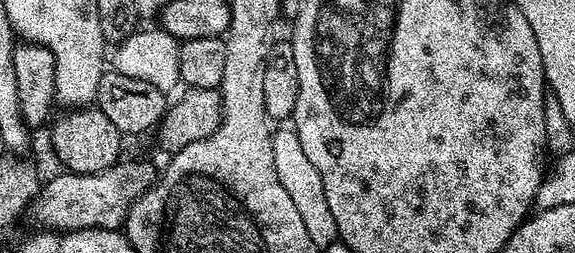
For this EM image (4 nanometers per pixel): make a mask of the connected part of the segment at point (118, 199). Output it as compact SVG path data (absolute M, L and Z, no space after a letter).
M122 160L102 173L70 173L61 171L58 177L47 180L40 186L40 192L32 200L31 214L37 225L57 235L74 233L80 229L120 230L125 217L137 200L145 194L159 176L145 161Z

